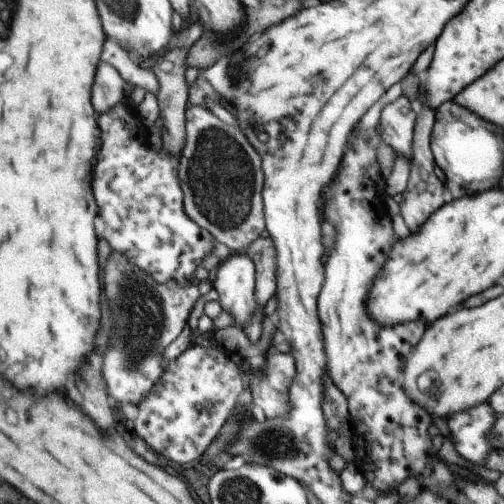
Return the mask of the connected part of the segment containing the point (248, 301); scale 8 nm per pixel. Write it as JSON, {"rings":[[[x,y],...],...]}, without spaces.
{"rings":[[[231,253],[219,263],[213,272],[213,288],[218,293],[218,302],[225,312],[229,312],[235,320],[235,325],[241,329],[247,328],[257,312],[256,281],[258,271],[254,259],[246,253]]]}

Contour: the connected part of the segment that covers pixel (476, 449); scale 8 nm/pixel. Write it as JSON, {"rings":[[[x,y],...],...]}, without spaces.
{"rings":[[[486,402],[445,418],[451,444],[465,462],[471,462],[475,466],[485,464],[485,458],[494,450],[487,444],[487,438],[495,420],[497,415]]]}

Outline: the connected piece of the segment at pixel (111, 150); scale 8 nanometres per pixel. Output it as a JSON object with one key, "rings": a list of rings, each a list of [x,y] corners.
{"rings":[[[121,102],[113,110],[101,114],[99,126],[103,130],[103,146],[99,150],[95,166],[95,198],[99,202],[99,214],[107,222],[105,240],[109,242],[113,252],[123,254],[141,270],[151,272],[151,276],[159,284],[177,280],[179,286],[191,286],[195,270],[213,252],[216,238],[211,232],[195,224],[185,212],[185,195],[179,180],[181,156],[163,152],[163,149],[155,152],[149,143],[153,130],[145,126],[143,117],[133,111],[126,102]]]}

